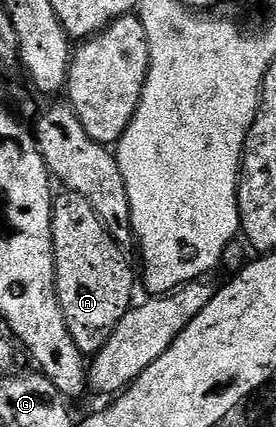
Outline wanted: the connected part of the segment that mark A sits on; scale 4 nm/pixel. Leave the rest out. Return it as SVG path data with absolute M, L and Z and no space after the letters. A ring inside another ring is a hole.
M60 191L54 197L51 210L51 241L55 251L55 293L63 311L69 334L73 342L84 354L94 354L105 346L107 337L121 322L127 309L132 307L131 295L137 288L137 276L131 273L127 260L123 257L124 249L105 230L105 226L97 218L93 206L81 194Z

